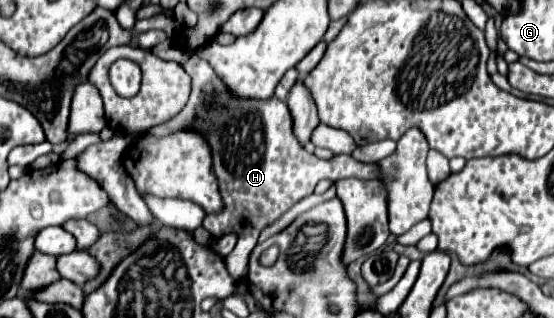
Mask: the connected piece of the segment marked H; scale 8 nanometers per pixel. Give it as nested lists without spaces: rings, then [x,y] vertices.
[[[170,39],[156,45],[154,53],[162,59],[174,59],[184,65],[192,77],[192,93],[186,109],[182,109],[174,121],[158,125],[148,133],[156,133],[160,137],[162,129],[174,129],[188,121],[188,125],[196,125],[196,129],[208,137],[208,143],[212,145],[214,173],[224,199],[224,211],[206,215],[202,227],[216,239],[226,233],[238,235],[236,247],[226,257],[226,267],[236,281],[246,275],[248,255],[258,241],[258,233],[284,215],[294,203],[312,195],[318,181],[338,181],[344,177],[382,179],[382,169],[378,165],[360,163],[350,155],[336,155],[332,161],[324,161],[306,153],[298,145],[296,137],[292,137],[292,117],[286,103],[276,101],[276,97],[272,97],[272,101],[236,101],[236,97],[228,97],[228,89],[220,85],[220,79],[212,73],[208,61],[196,53],[184,53]]]

